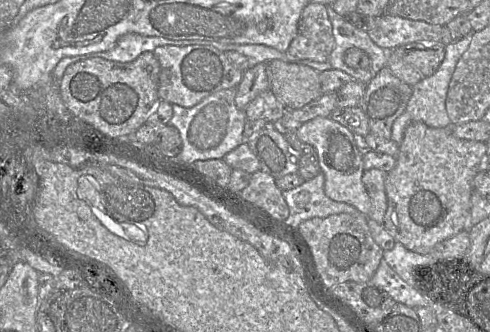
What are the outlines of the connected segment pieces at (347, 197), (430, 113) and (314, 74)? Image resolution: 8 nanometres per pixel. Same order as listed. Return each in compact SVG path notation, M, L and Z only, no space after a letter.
M315 117L298 127L296 135L301 141L312 145L317 152L318 162L325 177L325 194L332 200L350 204L367 215L371 208L371 199L362 182L364 155L358 150L354 134L330 117Z
M473 32L459 40L455 40L447 44L445 46L444 60L437 71L431 76L423 77L412 87L412 95L408 101L405 111L393 122L392 125L391 139L397 144L402 142L406 127L413 121L423 122L427 126L434 128L451 127L451 121L446 110L448 87L457 62L462 54L468 49L472 41L472 34Z
M271 60L266 62L270 90L287 109L299 109L323 93L319 72L310 66Z

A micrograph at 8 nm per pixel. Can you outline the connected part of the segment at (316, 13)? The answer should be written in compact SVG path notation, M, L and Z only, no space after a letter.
M309 3L301 13L298 32L288 47L287 55L298 60L327 62L334 47L335 39L326 6Z

